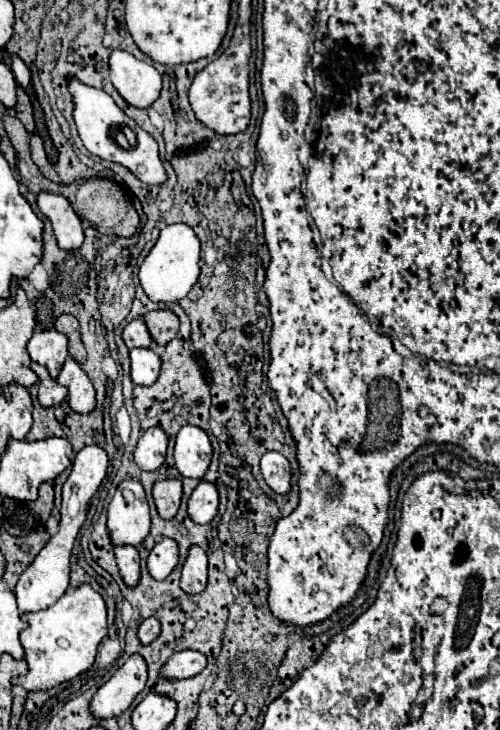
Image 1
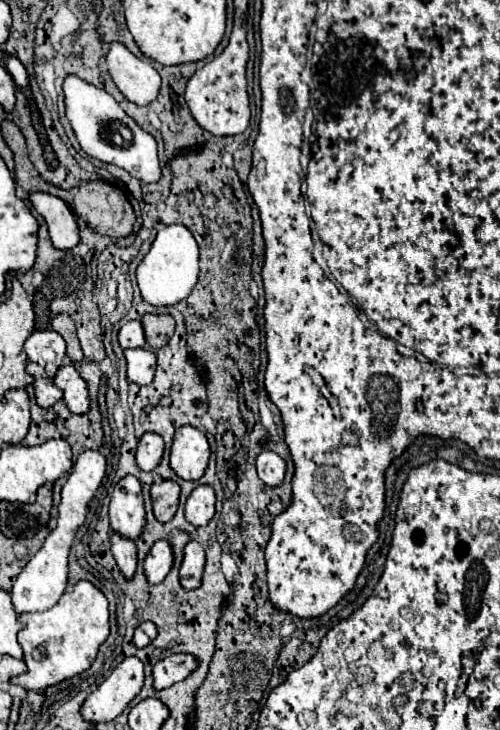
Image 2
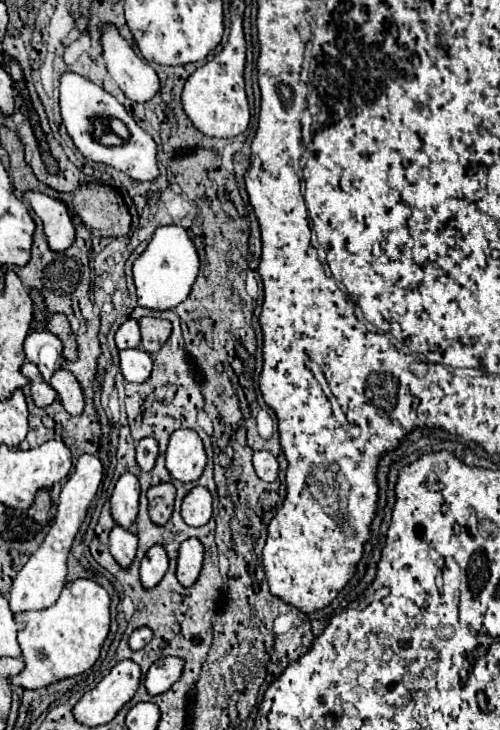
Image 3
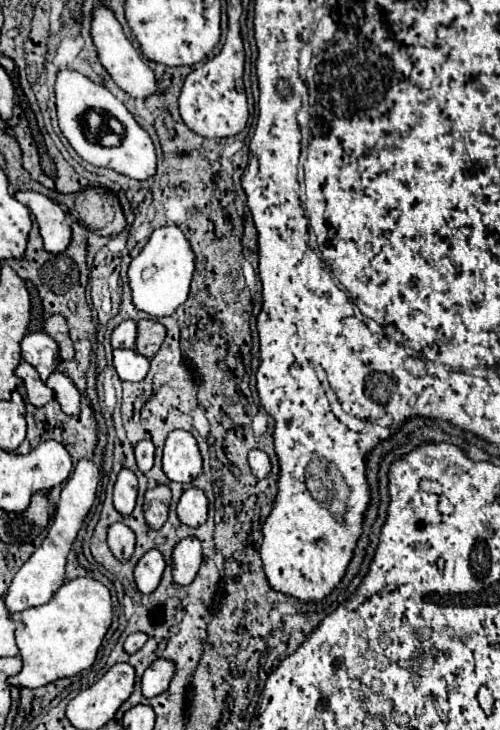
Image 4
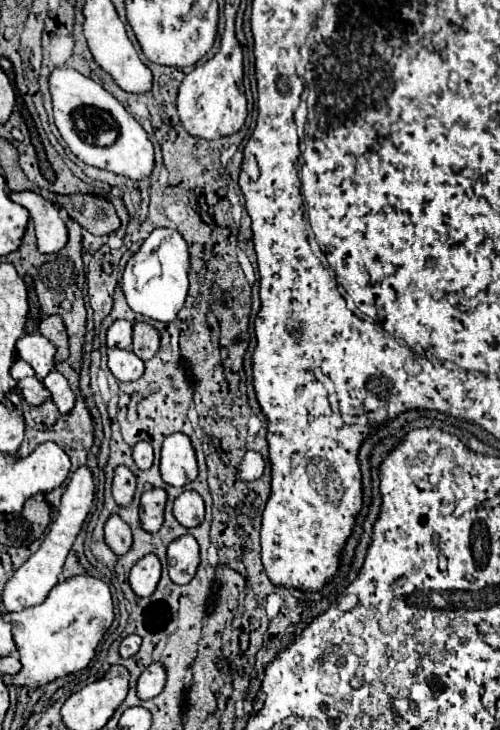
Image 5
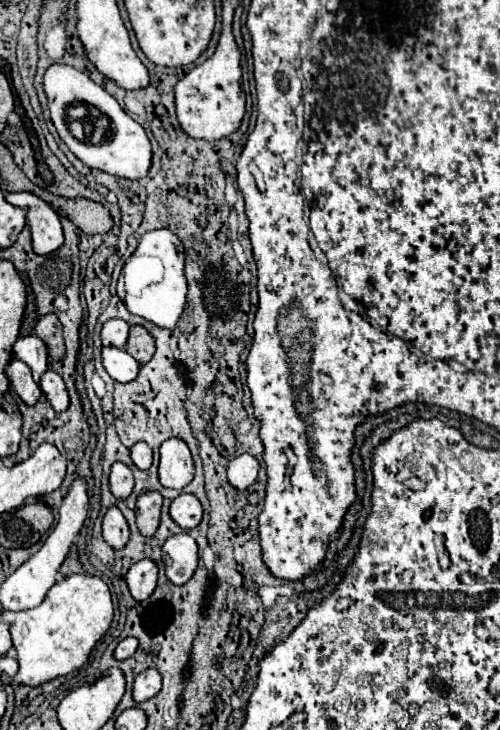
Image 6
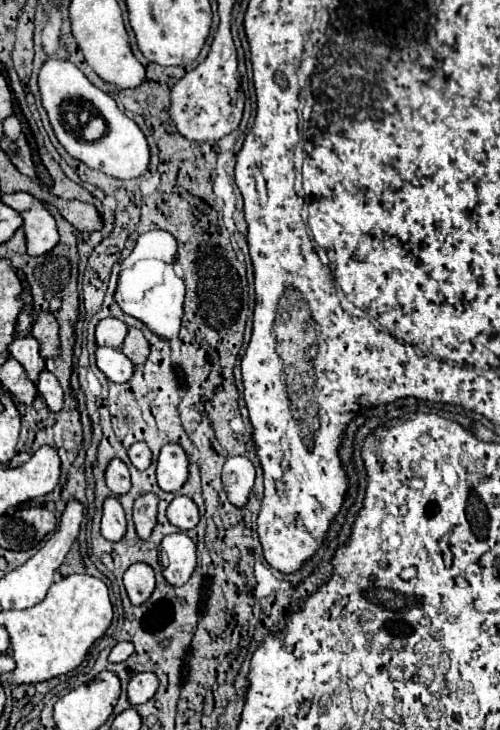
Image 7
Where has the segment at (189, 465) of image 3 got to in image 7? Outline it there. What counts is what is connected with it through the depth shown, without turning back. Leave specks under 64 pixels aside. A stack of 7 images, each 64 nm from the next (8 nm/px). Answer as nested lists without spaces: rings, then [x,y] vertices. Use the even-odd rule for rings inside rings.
[[[176,442],[162,446],[156,468],[158,486],[166,492],[178,492],[188,480],[188,456],[184,448]]]

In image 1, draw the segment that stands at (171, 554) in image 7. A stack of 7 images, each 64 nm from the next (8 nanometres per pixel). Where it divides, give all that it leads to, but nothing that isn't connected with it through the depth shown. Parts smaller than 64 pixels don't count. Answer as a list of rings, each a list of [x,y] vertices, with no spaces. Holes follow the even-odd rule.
[[[192,546],[182,566],[180,588],[186,594],[202,594],[206,584],[208,584],[208,556],[202,548]]]

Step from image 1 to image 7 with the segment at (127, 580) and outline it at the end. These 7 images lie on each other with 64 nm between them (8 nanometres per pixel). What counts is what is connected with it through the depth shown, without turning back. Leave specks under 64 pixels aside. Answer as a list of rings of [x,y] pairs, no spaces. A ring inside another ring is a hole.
[[[108,498],[104,502],[102,514],[102,536],[110,542],[120,542],[120,538],[124,538],[124,530],[126,530],[124,510],[116,498]]]

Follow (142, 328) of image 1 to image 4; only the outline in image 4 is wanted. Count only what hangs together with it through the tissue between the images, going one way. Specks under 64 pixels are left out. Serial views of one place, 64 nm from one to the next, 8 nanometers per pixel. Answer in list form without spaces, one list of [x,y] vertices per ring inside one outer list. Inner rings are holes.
[[[124,320],[112,332],[112,348],[134,348],[136,346],[136,322]]]

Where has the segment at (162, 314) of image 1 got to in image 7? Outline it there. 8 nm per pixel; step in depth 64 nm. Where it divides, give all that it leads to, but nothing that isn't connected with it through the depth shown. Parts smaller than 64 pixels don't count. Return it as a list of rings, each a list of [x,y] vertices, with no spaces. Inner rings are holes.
[[[128,328],[128,334],[126,334],[126,340],[122,344],[122,352],[138,366],[138,364],[144,364],[148,360],[148,354],[150,354],[150,344],[148,340],[144,338],[142,330],[138,328]]]

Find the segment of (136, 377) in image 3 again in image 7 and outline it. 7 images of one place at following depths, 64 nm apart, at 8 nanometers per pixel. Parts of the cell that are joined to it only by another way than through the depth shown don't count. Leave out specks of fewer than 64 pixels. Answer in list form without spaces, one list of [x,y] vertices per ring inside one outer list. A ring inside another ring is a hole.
[[[98,348],[96,364],[110,382],[128,382],[128,378],[132,378],[134,374],[134,364],[128,362],[128,356],[116,348]]]

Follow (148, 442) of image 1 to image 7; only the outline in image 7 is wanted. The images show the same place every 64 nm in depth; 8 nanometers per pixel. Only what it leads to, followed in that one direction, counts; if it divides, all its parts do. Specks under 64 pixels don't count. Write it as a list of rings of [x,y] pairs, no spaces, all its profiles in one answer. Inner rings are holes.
[[[136,442],[130,446],[128,450],[128,456],[130,456],[130,462],[138,468],[138,470],[146,470],[152,462],[152,452],[148,450],[148,446],[144,446],[144,442]]]

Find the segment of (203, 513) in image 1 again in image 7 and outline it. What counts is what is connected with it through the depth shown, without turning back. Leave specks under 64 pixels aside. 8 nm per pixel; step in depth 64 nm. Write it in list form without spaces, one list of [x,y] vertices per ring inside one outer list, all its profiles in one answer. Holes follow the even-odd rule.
[[[176,496],[172,500],[172,504],[168,506],[168,512],[166,512],[168,520],[180,528],[180,530],[190,530],[194,528],[198,522],[200,522],[200,512],[198,512],[198,506],[192,498],[188,496]]]

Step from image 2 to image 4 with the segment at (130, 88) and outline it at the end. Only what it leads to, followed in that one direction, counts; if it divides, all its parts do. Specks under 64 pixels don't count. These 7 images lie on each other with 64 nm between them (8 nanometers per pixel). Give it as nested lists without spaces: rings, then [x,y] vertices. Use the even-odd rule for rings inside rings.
[[[98,6],[94,10],[94,20],[92,20],[92,38],[94,38],[94,44],[96,44],[96,52],[98,52],[98,58],[102,62],[102,66],[108,70],[108,74],[112,76],[112,80],[126,92],[130,94],[132,98],[136,100],[144,100],[148,96],[152,96],[156,92],[156,76],[152,72],[152,68],[140,58],[140,54],[136,52],[136,48],[130,44],[130,40],[124,36],[122,32],[122,26],[118,24],[118,20],[114,18],[114,14],[104,8],[104,6]]]

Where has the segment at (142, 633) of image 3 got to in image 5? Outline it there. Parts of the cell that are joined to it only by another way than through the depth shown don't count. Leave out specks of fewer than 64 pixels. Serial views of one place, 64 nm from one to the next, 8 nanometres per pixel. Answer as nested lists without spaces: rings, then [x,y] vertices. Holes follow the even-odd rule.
[[[138,634],[126,636],[126,638],[122,640],[122,644],[120,644],[120,656],[122,656],[122,658],[134,656],[134,654],[138,652],[138,648],[140,648],[140,642],[142,642],[142,638],[140,638]]]

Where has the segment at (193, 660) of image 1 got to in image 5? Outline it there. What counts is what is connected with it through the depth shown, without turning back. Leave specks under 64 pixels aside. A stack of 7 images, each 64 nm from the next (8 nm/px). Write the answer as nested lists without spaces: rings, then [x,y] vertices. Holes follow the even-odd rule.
[[[154,662],[138,678],[138,698],[140,700],[154,698],[162,692],[164,686],[166,686],[166,670],[164,666],[160,666],[160,662]]]

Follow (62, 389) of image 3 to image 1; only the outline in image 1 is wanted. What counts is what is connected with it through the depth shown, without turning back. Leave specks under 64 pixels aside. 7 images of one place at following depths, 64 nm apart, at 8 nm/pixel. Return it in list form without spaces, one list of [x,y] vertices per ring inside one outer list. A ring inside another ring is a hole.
[[[68,358],[60,370],[58,384],[68,388],[68,404],[78,414],[90,414],[96,408],[96,392],[90,378],[74,358]]]

